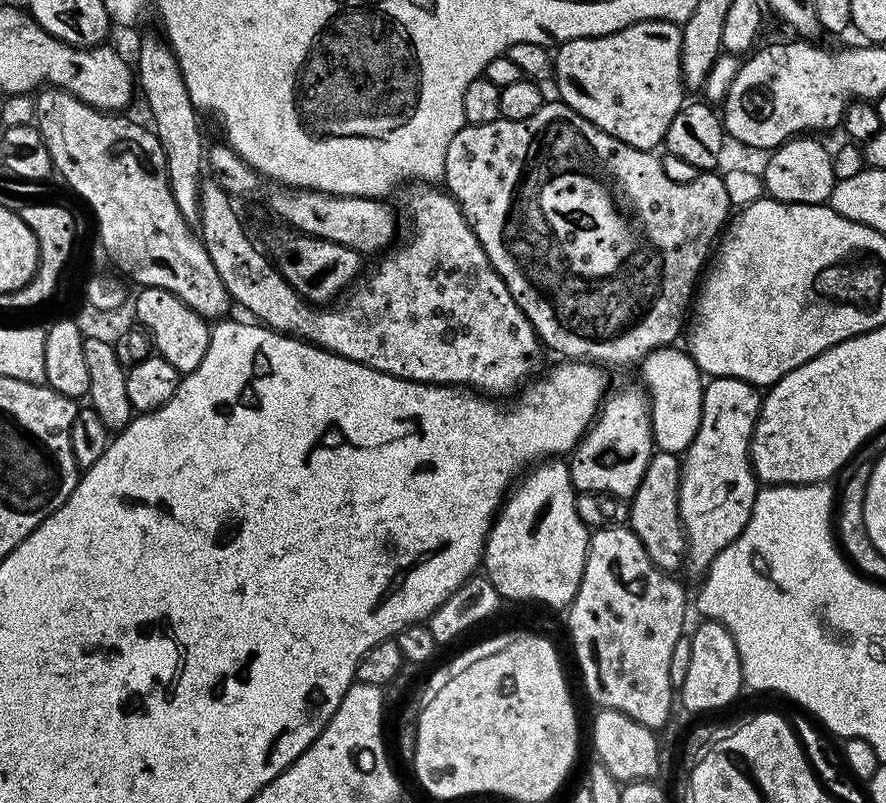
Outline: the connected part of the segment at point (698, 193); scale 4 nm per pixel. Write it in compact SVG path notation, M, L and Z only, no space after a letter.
M563 102L555 103L544 103L542 110L530 114L530 118L522 118L522 122L499 119L485 124L465 124L458 130L458 134L454 134L454 138L450 138L450 146L446 146L446 166L442 184L448 195L455 198L462 214L470 222L478 242L482 242L486 258L490 258L496 273L500 275L502 282L506 282L510 298L518 302L518 310L526 314L530 326L534 326L536 336L547 351L549 348L552 352L561 352L565 361L582 360L585 364L601 366L636 366L654 350L675 345L679 336L681 339L698 281L713 255L714 245L722 229L730 219L732 203L730 198L726 198L723 175L704 170L689 184L670 182L670 178L666 178L666 170L662 170L662 159L655 151L626 146L626 142L586 122L586 118L570 110L570 106Z

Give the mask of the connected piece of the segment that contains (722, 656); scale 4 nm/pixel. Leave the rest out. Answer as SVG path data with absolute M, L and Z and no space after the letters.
M704 620L697 626L696 633L691 633L690 639L690 667L678 690L679 703L681 700L688 712L712 712L715 708L726 707L744 684L738 650L730 630L716 620Z

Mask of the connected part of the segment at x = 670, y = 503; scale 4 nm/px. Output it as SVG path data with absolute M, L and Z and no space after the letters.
M653 451L650 466L646 466L646 474L642 474L642 482L638 482L638 490L628 506L627 527L638 534L638 542L642 542L646 554L650 554L650 562L669 574L679 573L679 568L685 567L688 550L688 539L684 537L678 510L680 462L677 453Z

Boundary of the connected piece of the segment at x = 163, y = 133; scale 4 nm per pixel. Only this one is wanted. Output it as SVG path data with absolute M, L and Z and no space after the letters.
M148 36L141 42L136 64L134 60L134 76L138 81L139 91L140 88L144 91L144 100L152 115L150 124L164 151L163 171L174 194L174 202L182 218L196 222L200 218L200 171L203 173L206 168L206 143L200 137L200 120L196 117L199 116L198 110L192 105L192 99L186 90L180 63L168 47L167 39L157 36Z

